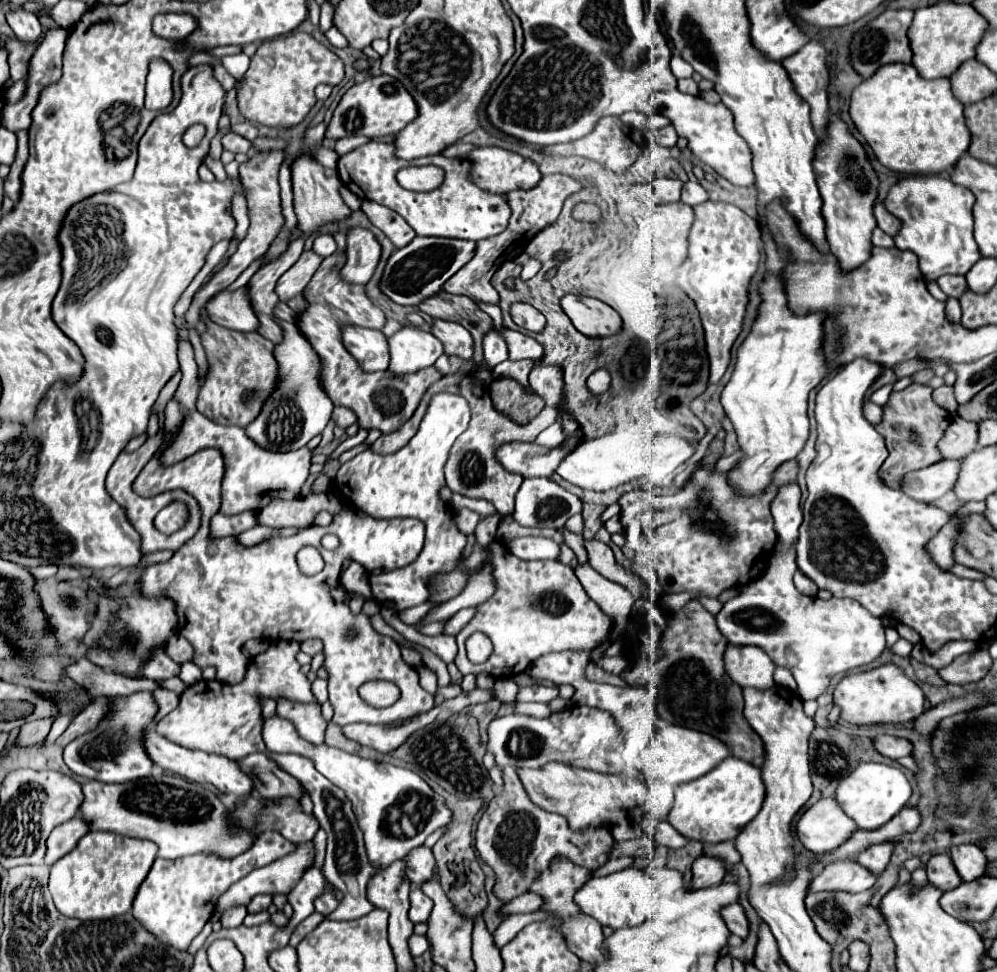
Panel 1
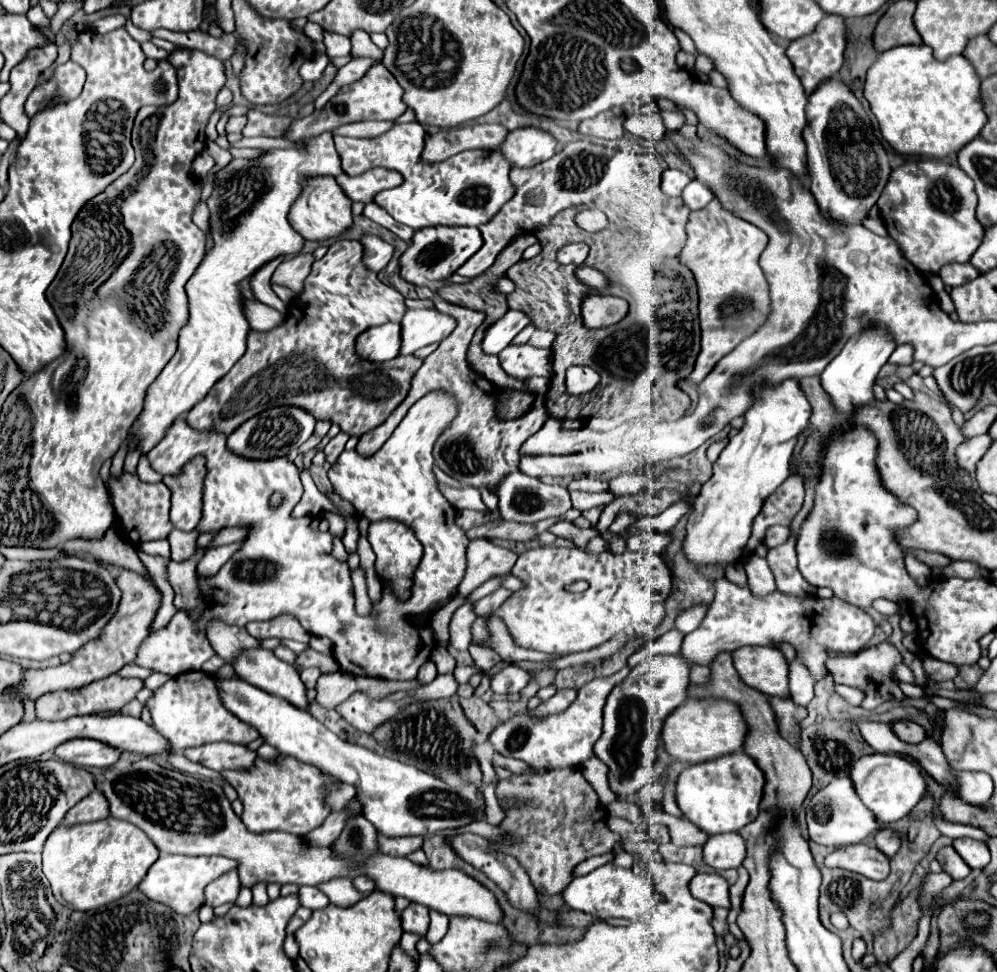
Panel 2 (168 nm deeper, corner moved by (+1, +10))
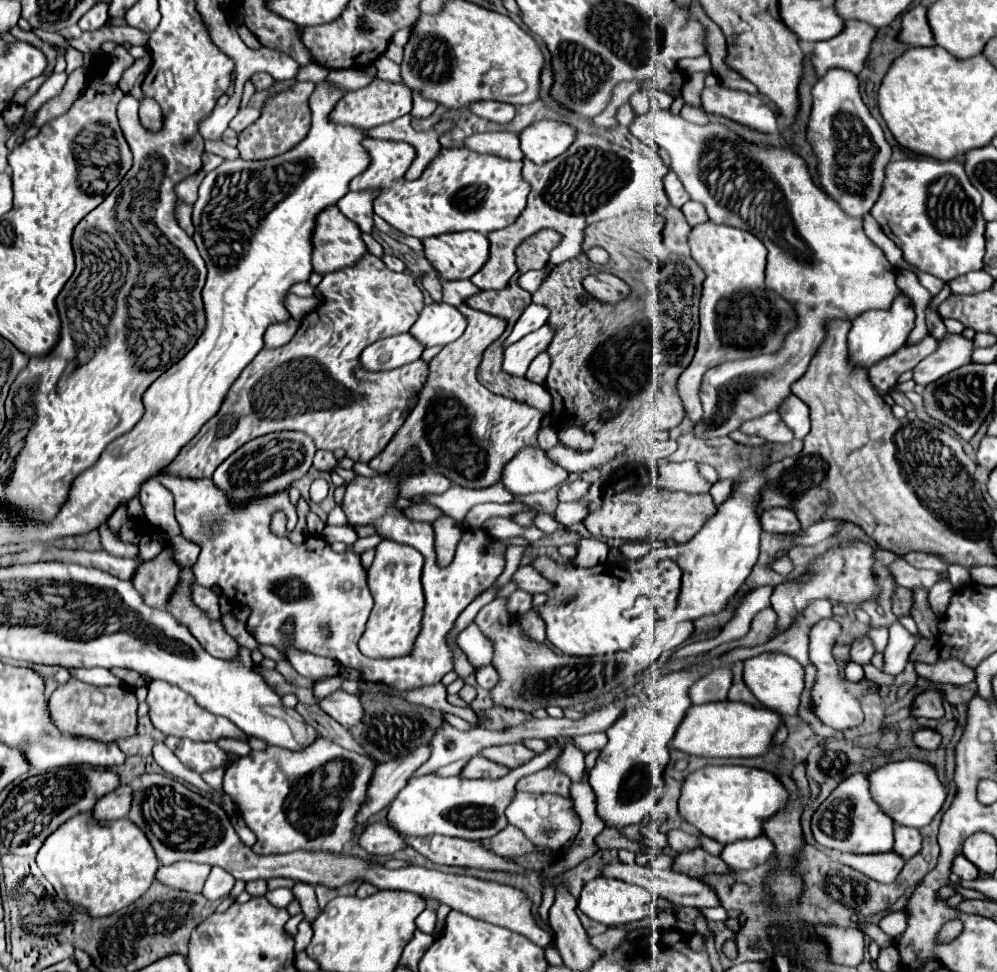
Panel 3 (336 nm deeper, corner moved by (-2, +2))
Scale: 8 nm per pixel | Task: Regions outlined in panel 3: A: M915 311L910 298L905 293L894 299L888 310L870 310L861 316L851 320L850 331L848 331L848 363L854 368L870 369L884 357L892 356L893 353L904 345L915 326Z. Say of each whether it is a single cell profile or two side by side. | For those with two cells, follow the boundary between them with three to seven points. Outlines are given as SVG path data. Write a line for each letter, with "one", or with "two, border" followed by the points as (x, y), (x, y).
A: one

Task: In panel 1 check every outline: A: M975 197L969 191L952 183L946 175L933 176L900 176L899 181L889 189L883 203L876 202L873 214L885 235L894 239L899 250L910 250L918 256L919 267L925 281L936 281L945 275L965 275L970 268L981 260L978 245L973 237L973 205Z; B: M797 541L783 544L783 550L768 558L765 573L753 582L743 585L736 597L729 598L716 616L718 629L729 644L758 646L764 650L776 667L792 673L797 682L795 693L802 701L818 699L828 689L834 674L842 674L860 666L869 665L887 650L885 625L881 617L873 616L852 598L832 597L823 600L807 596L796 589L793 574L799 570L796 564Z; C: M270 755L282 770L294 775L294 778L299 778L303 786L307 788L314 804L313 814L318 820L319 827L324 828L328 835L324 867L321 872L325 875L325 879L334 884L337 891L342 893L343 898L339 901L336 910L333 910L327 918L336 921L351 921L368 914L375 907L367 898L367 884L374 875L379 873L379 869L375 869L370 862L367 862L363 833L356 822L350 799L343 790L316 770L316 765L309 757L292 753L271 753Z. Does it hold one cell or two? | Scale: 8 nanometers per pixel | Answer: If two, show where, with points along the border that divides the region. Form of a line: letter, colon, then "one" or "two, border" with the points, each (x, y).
A: two, border (884, 203), (885, 207), (901, 223), (895, 236)
B: one
C: one

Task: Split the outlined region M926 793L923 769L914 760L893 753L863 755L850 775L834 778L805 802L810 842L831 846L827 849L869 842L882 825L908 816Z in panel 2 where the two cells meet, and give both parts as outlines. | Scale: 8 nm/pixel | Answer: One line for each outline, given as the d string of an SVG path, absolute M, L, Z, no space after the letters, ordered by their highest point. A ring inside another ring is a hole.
M878 752L863 755L851 769L850 778L861 802L872 810L882 825L908 816L928 793L922 767L904 755Z
M850 775L834 778L805 802L804 809L811 844L815 845L814 842L817 842L823 846L831 846L827 849L869 842L878 830L882 830L882 823L861 802Z

